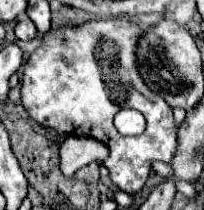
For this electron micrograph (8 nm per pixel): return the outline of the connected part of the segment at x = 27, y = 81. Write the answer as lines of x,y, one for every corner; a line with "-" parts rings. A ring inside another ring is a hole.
128,19
86,21
76,27
50,29
42,35
42,45
28,57
22,73
22,105
28,115
62,133
88,133
110,149
104,165
110,169
110,179
122,191
138,193
150,173
152,161
170,163
178,149
178,129
172,117
172,107
150,91
138,73
136,47
142,37
138,23
-
120,109
136,109
146,117
142,135
126,137
114,127
114,115

